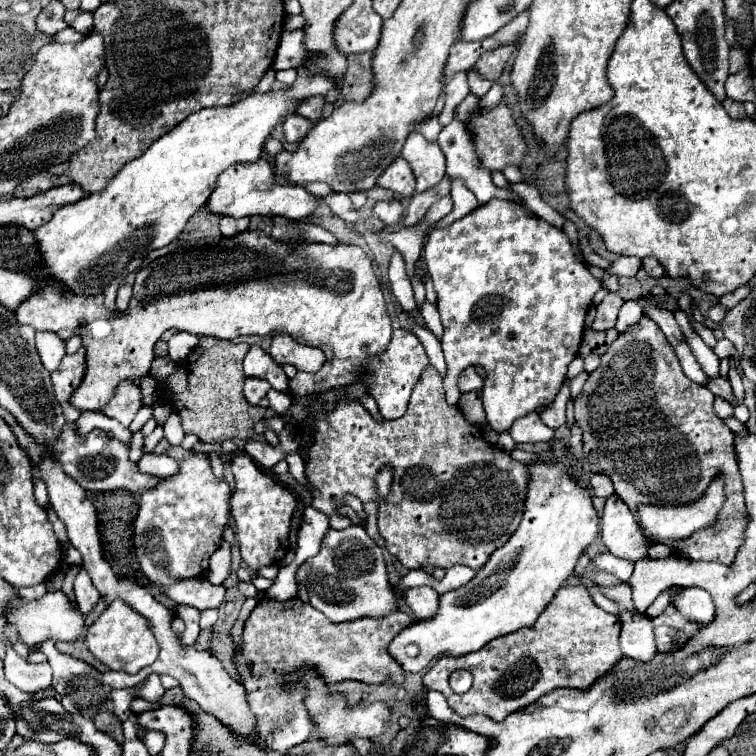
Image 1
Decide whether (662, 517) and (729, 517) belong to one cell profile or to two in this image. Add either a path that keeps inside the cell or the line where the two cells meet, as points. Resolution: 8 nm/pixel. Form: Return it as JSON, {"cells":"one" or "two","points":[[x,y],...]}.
{"cells":"two","points":[[652,541],[653,539],[688,539],[693,533],[700,531],[702,528],[711,527],[719,516],[721,509],[723,509],[725,500],[723,480]]}

